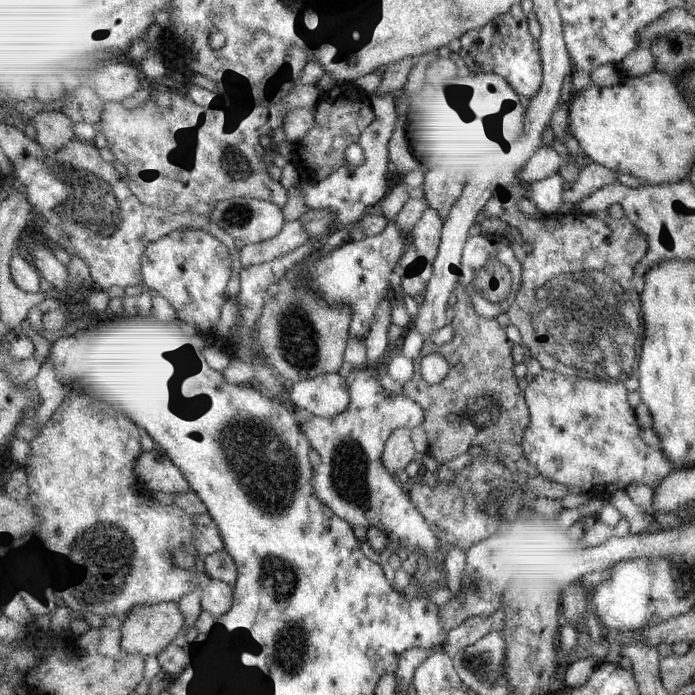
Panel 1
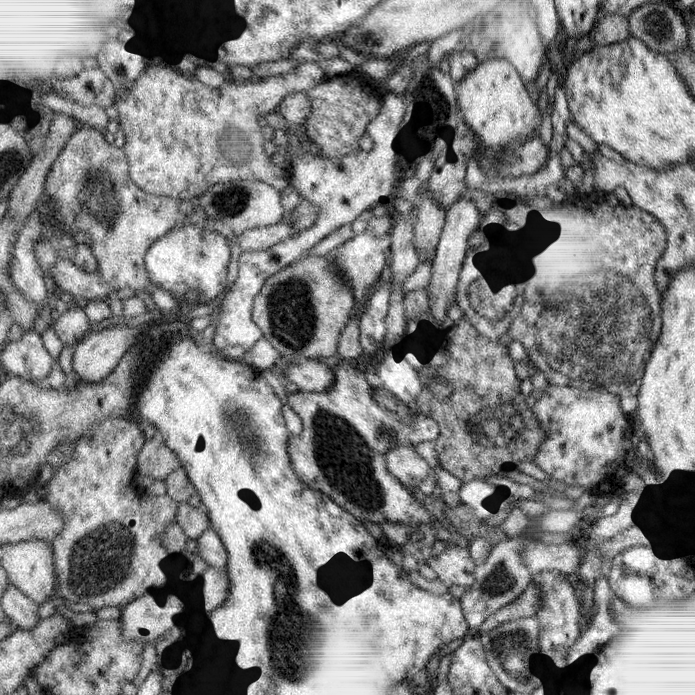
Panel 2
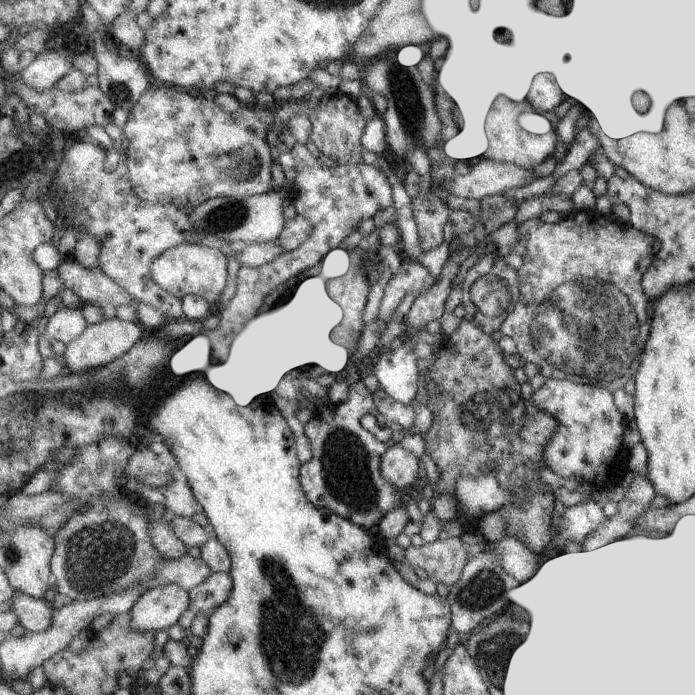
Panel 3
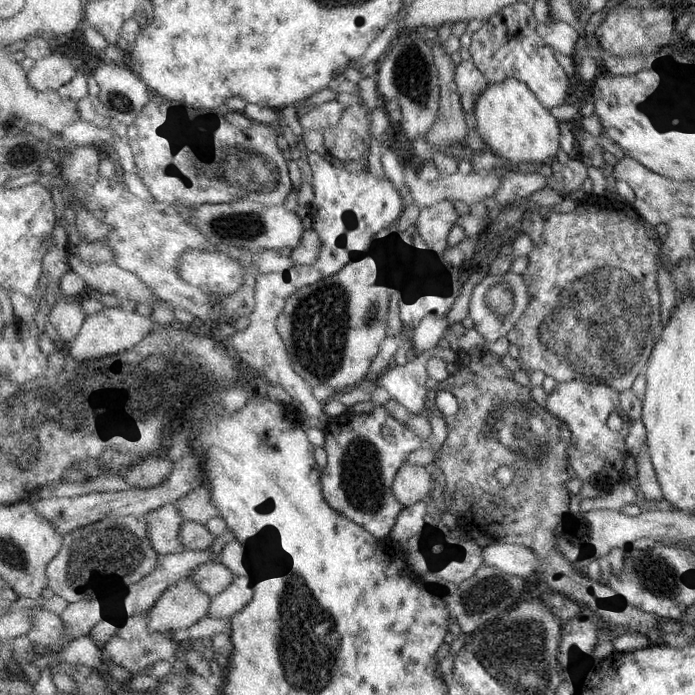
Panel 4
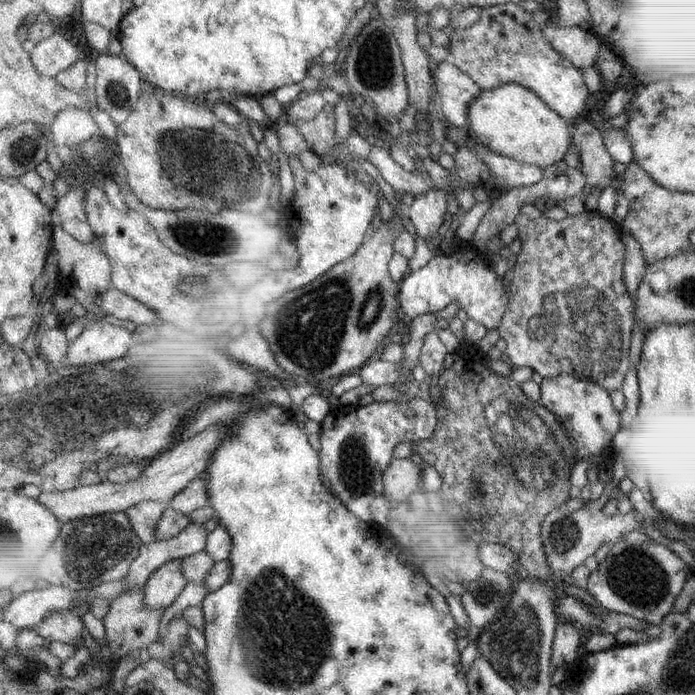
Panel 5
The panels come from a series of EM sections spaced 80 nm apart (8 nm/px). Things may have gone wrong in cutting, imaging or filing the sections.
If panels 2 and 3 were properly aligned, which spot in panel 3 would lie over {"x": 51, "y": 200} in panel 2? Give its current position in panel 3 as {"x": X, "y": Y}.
{"x": 52, "y": 207}

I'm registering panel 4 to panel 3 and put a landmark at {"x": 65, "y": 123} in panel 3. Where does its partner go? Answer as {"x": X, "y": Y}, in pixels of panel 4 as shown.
{"x": 63, "y": 125}

